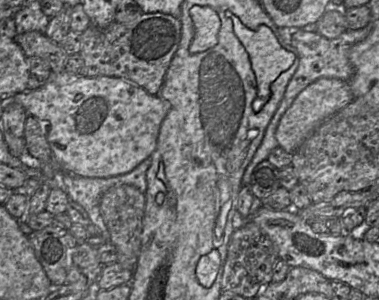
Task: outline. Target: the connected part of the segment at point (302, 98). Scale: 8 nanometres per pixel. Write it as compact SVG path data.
M320 78L295 98L282 115L276 129L278 146L288 153L294 153L299 146L329 117L333 116L355 99L349 83L336 78Z

